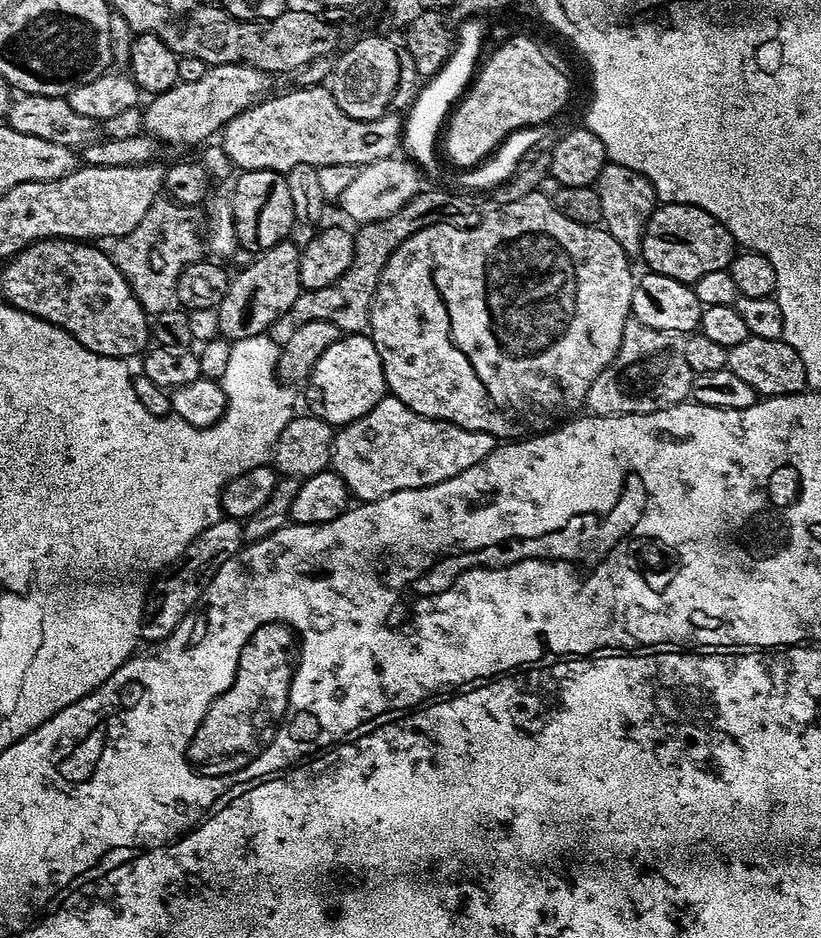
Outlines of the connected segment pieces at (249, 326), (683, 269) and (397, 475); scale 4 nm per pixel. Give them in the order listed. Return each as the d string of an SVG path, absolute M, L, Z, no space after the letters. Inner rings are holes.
M286 239L272 248L263 249L257 260L250 261L237 276L233 275L229 279L226 294L215 309L218 314L218 330L225 340L235 342L261 335L294 304L294 298L300 296L300 248L292 243L291 239Z
M661 203L650 214L650 218L644 227L644 237L640 243L640 256L645 260L647 271L666 274L666 278L674 278L683 284L695 284L702 274L710 274L713 270L725 270L736 252L736 244L732 239L730 230L718 222L706 210L689 204Z
M388 394L378 402L378 406L374 406L374 410L370 410L352 424L343 425L335 433L330 468L340 475L349 493L357 501L367 502L380 500L383 496L402 490L425 488L438 482L446 482L446 478L454 478L454 474L462 474L462 470L470 470L470 466L482 462L482 458L491 454L497 444L496 437L489 432L466 430L445 420L427 420L425 416L414 414L414 410L407 408L397 396Z

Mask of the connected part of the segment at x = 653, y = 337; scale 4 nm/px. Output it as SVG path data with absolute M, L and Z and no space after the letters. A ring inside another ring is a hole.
M634 318L626 322L622 330L622 346L618 346L618 354L598 378L594 378L594 386L590 386L586 408L593 416L625 416L626 414L646 414L669 408L675 404L685 403L692 391L693 372L686 366L684 353L685 337L674 330L654 330L650 326L642 326Z

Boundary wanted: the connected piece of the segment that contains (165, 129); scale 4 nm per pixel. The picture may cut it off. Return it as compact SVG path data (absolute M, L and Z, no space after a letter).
M214 64L209 67L198 82L189 84L176 83L170 90L153 95L148 106L143 109L143 131L165 140L168 144L196 144L207 136L221 131L225 124L229 124L239 112L245 112L257 103L254 99L254 68L249 64Z

